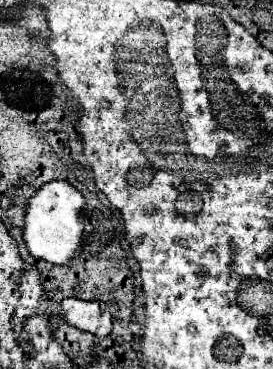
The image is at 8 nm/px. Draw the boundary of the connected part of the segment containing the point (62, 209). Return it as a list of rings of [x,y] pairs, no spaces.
[[[50,180],[42,184],[26,202],[24,214],[24,242],[34,258],[42,258],[52,264],[68,264],[80,246],[84,230],[82,222],[84,196],[64,180]]]

